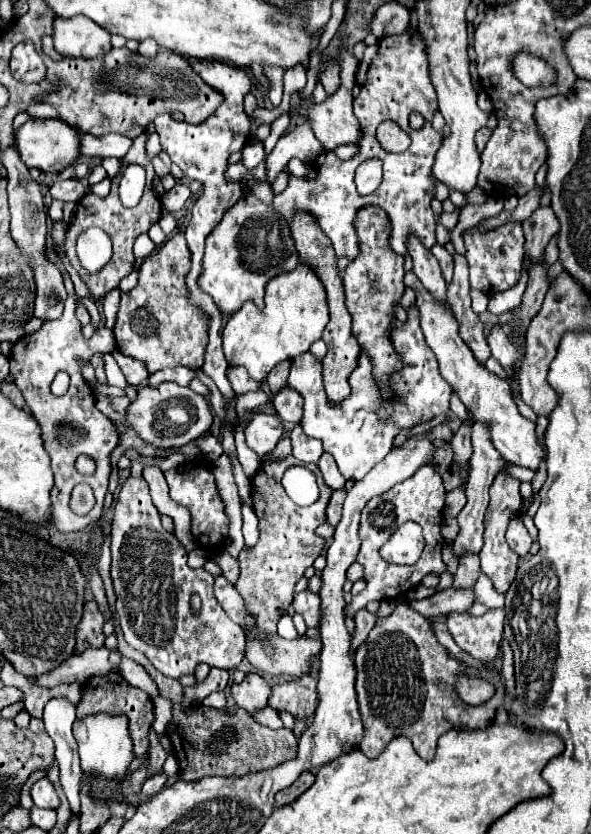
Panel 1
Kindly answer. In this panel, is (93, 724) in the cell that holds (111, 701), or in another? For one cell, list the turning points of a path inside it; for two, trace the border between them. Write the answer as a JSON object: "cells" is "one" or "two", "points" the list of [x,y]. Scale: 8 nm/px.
{"cells":"two","points":[[77,719],[81,719],[87,717],[89,714],[99,712],[111,714],[127,714],[129,719],[130,733],[134,742],[136,758]]}

